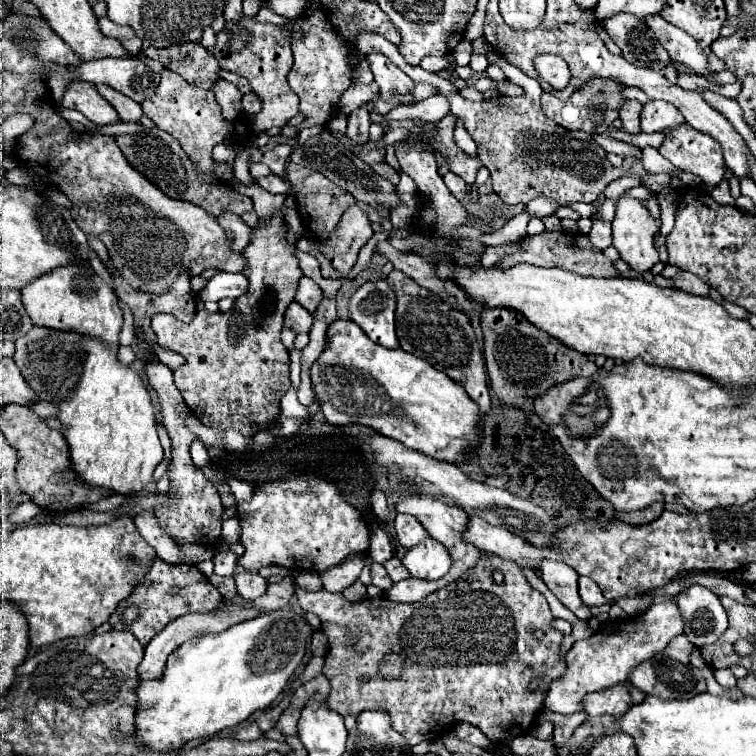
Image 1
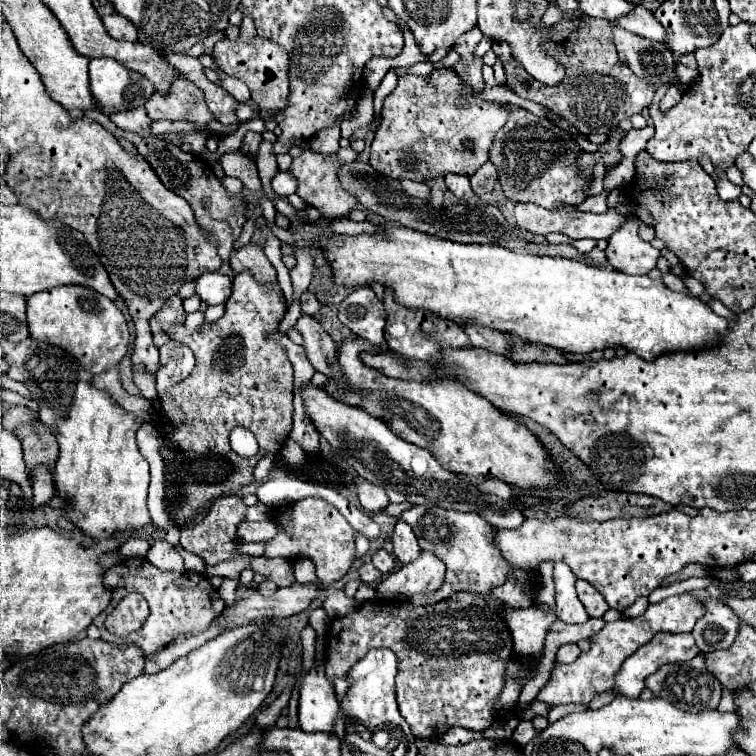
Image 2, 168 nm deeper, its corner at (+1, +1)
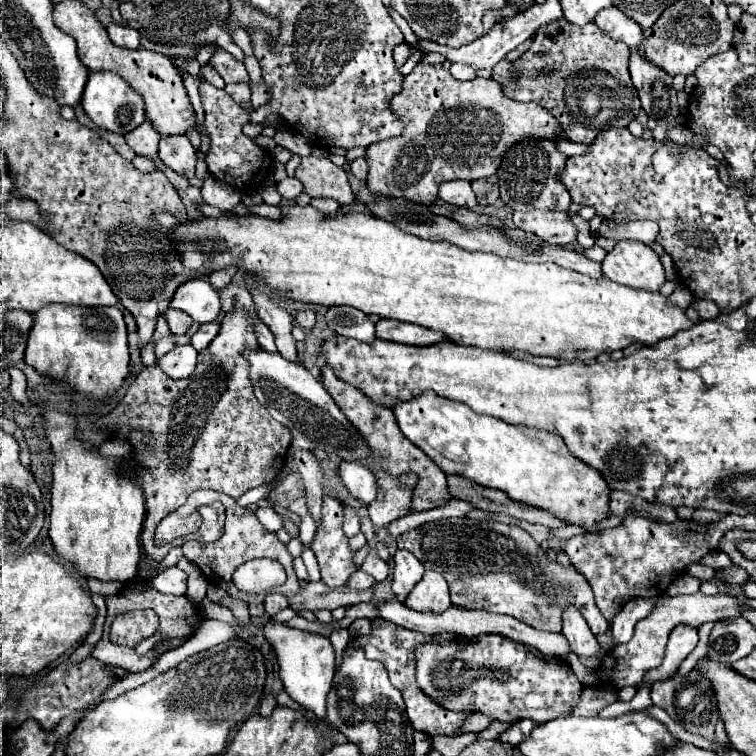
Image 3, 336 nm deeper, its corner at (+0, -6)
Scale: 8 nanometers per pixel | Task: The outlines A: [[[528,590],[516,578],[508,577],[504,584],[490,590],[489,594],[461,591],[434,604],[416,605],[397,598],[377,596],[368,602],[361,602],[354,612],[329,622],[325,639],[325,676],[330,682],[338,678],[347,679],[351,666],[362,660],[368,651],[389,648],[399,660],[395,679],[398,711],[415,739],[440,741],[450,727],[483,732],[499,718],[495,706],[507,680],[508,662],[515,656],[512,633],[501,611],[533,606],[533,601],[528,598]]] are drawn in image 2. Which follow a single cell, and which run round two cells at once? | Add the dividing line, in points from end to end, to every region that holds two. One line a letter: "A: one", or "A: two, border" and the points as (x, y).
A: one

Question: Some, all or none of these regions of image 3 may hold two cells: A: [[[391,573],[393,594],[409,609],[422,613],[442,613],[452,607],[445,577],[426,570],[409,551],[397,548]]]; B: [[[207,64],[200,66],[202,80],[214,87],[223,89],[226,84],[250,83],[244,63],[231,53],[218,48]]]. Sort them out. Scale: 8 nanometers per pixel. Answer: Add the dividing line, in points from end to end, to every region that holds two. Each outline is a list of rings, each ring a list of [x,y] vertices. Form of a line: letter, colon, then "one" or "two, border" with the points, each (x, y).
A: two, border (426, 570), (412, 587), (404, 602)
B: two, border (208, 63), (215, 69), (225, 84)

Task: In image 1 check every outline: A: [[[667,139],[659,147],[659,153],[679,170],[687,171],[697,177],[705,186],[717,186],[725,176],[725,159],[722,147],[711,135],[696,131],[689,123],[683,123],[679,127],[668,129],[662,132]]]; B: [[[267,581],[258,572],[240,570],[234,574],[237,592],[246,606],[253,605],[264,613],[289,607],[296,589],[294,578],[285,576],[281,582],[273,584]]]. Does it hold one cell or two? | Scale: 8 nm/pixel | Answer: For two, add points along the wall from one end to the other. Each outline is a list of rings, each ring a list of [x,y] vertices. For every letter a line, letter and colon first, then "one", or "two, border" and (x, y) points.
A: one
B: two, border (268, 584), (263, 595), (243, 600)

